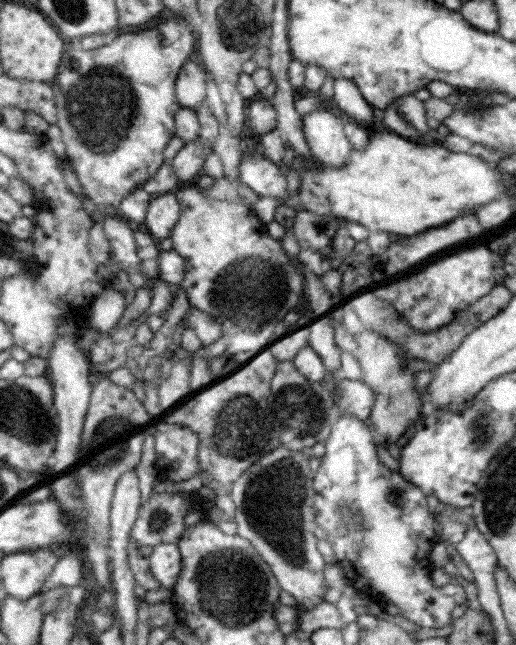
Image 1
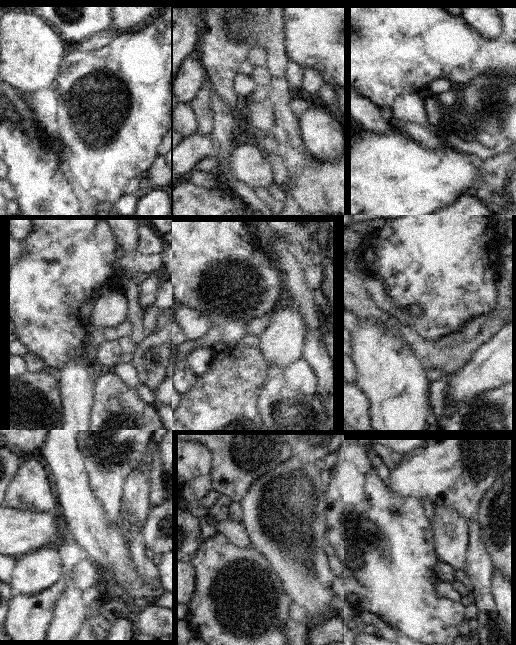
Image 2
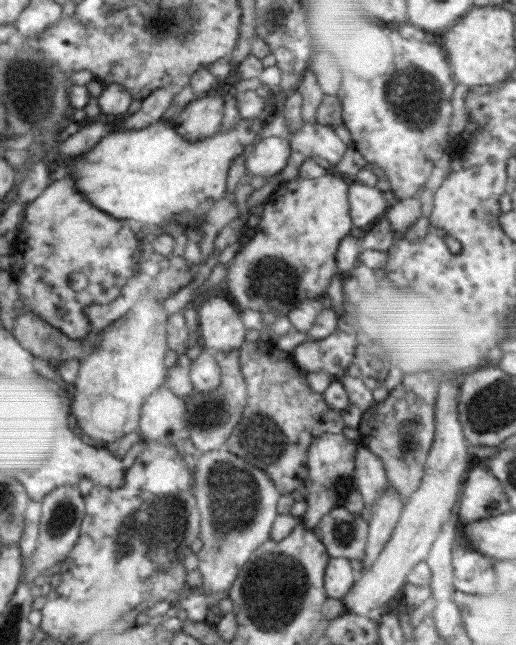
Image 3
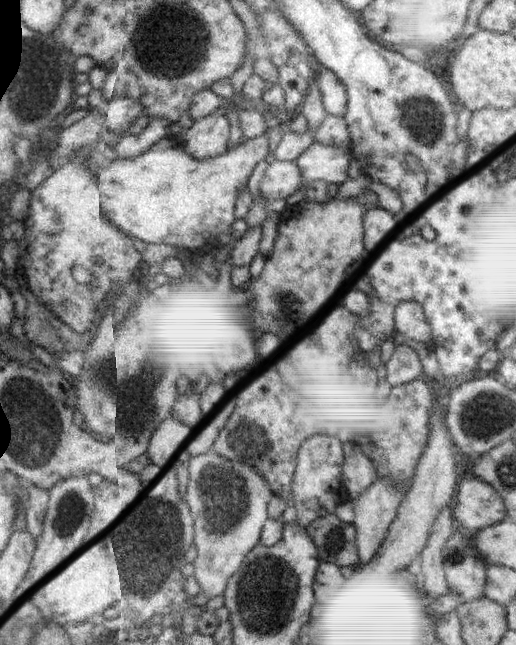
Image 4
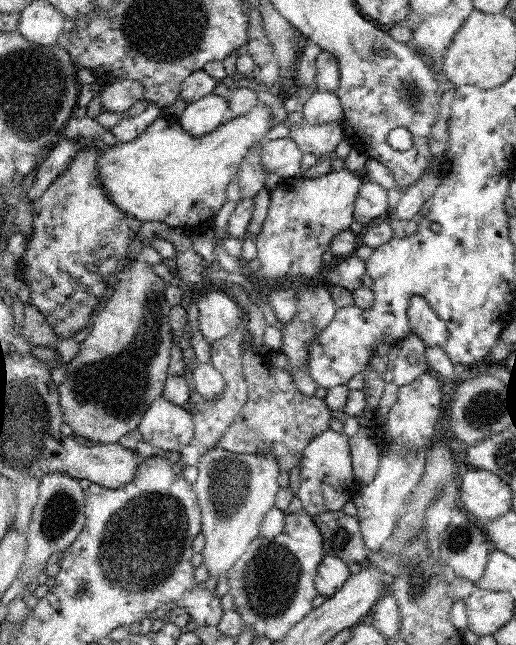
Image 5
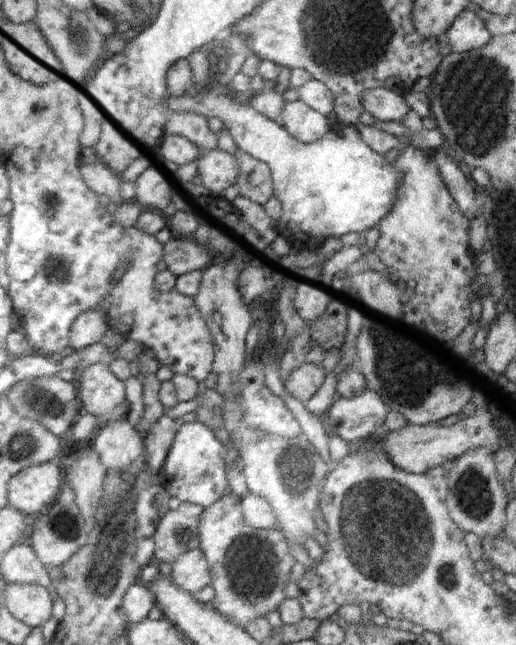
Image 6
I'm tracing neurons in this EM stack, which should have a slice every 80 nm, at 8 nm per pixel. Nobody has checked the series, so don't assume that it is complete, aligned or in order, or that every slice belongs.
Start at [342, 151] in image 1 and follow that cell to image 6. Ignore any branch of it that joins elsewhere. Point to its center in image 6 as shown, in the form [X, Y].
[307, 125]

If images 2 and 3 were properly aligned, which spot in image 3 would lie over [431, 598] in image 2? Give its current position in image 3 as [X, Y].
[79, 589]

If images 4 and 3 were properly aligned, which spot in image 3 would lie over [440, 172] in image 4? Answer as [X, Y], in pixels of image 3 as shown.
[430, 146]

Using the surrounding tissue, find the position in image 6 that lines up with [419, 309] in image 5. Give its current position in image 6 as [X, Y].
[103, 300]

